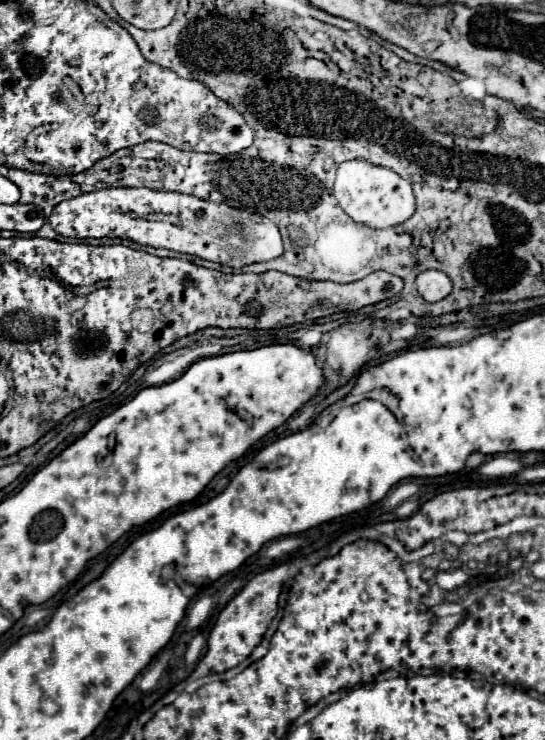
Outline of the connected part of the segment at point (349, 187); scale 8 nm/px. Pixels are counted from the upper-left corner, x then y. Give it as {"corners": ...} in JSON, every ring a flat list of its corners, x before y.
{"corners":[[350,160,338,168,334,196,354,222,366,224,370,228,398,226,406,222,416,210,410,182,400,178,396,172,390,172,388,168,380,168,364,160]]}

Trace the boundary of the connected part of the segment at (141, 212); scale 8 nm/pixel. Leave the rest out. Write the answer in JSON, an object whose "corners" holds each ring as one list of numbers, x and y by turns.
{"corners":[[104,188,60,202,48,220,50,226,66,238,130,238,144,246,170,248,210,262,222,262,222,266,246,266,266,262,282,254,280,232,264,216,178,192]]}

